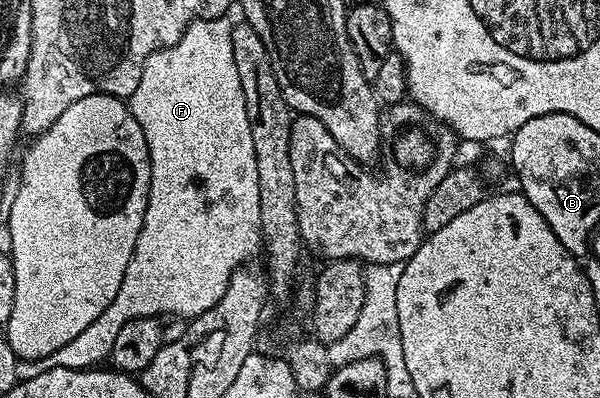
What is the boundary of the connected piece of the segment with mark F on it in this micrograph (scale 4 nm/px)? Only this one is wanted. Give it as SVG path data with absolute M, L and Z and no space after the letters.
M227 16L209 17L195 22L186 32L174 43L165 49L158 49L150 54L144 64L142 79L138 79L138 87L132 92L130 98L130 108L134 119L142 127L146 135L148 144L148 154L150 155L150 187L148 188L148 202L146 203L146 215L142 219L142 231L138 231L138 243L134 243L134 255L130 255L130 263L126 267L126 275L122 275L122 287L118 287L118 295L78 335L78 339L70 339L66 347L58 347L54 355L46 355L42 359L33 361L16 362L17 382L29 381L38 375L42 375L51 369L90 369L107 362L114 347L114 339L118 339L118 331L127 321L136 321L139 317L159 318L160 313L172 313L176 319L191 319L210 311L226 295L226 287L234 275L234 271L245 264L244 261L255 249L259 250L262 245L262 234L260 231L260 196L258 195L258 163L254 159L254 139L250 135L250 119L246 115L246 95L242 95L242 79L238 79L238 67L234 67L234 47L232 46L233 22L228 22Z

